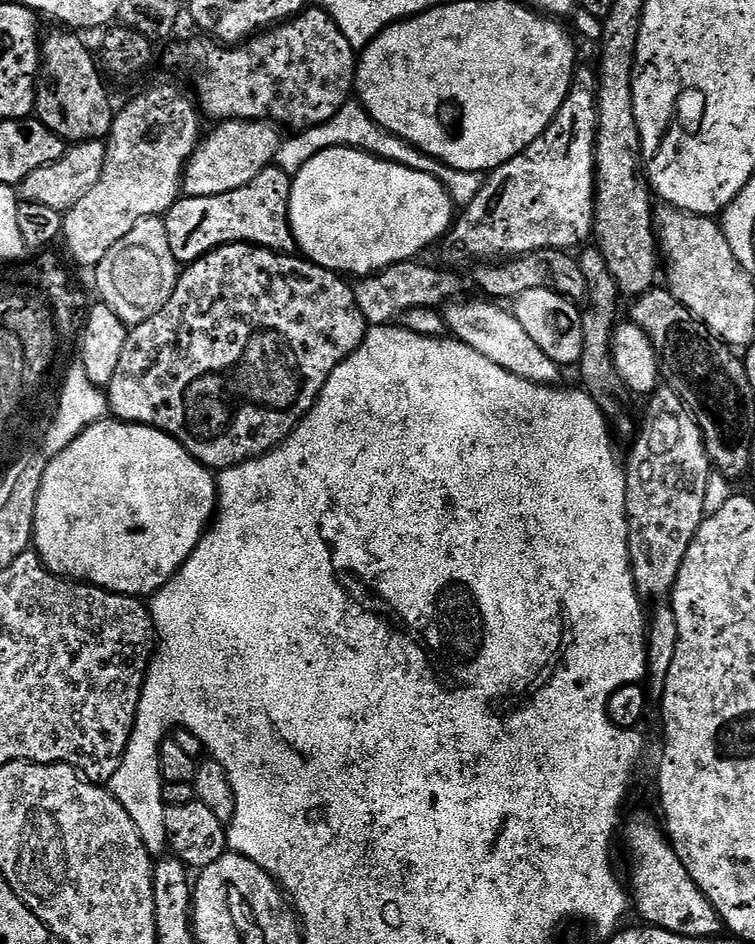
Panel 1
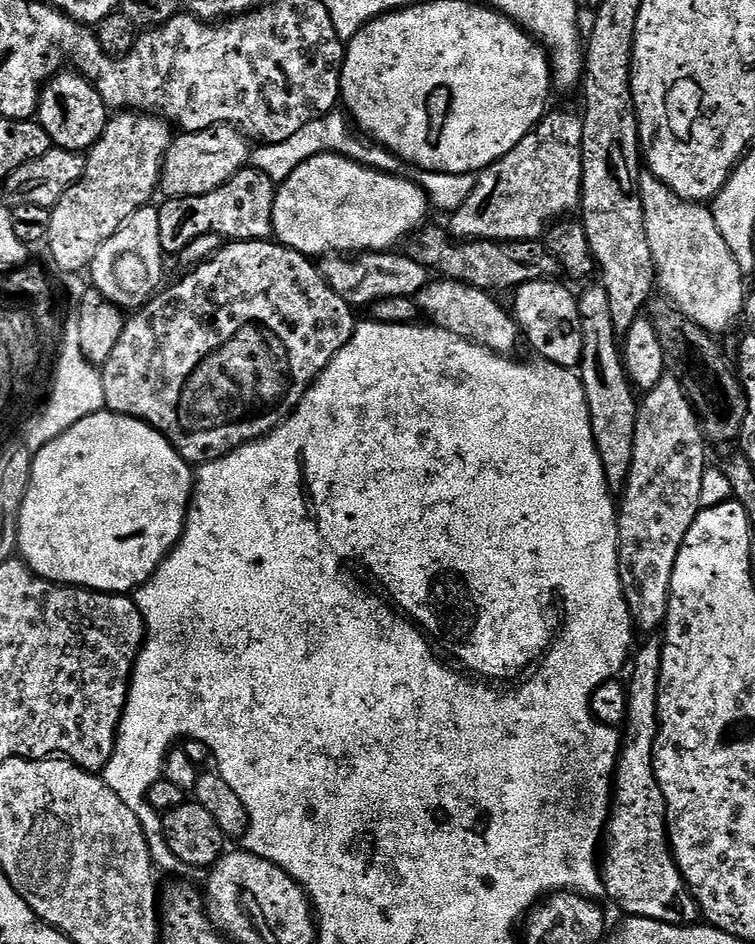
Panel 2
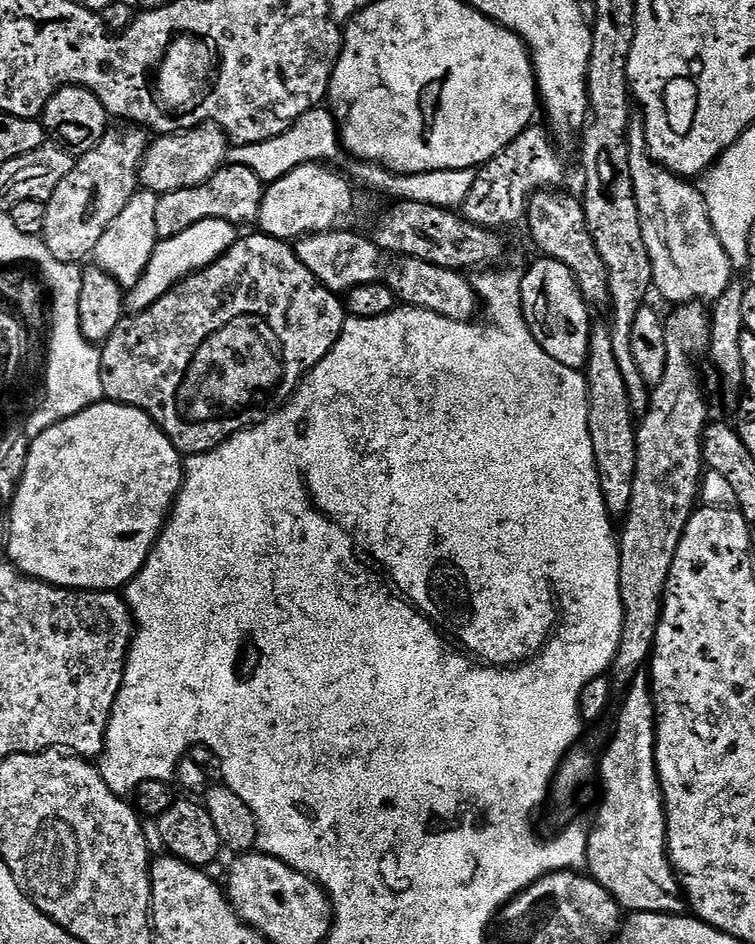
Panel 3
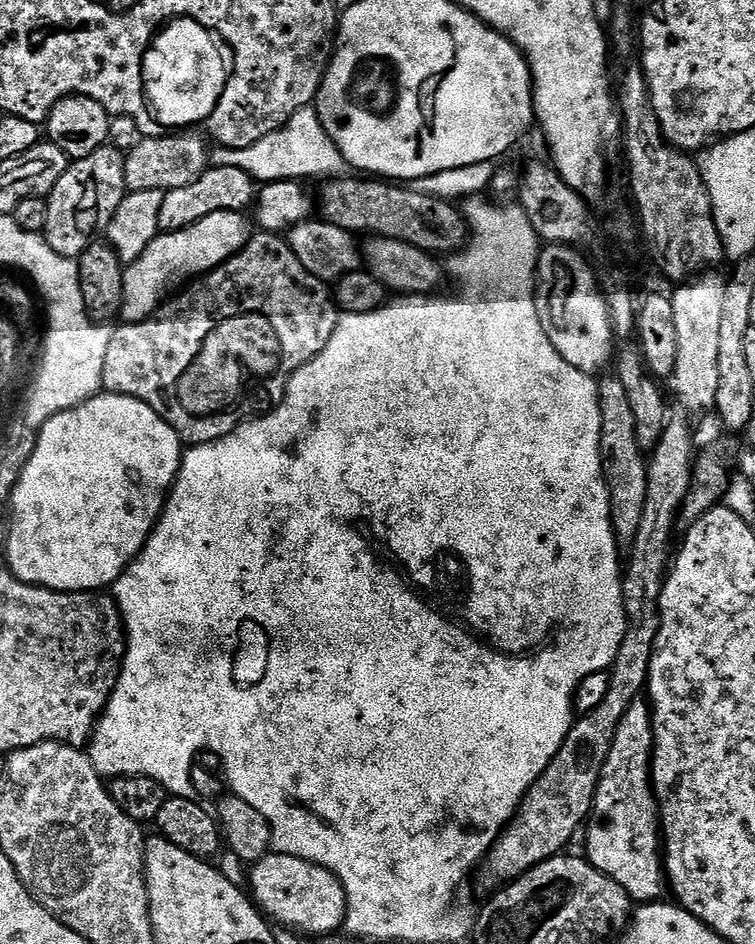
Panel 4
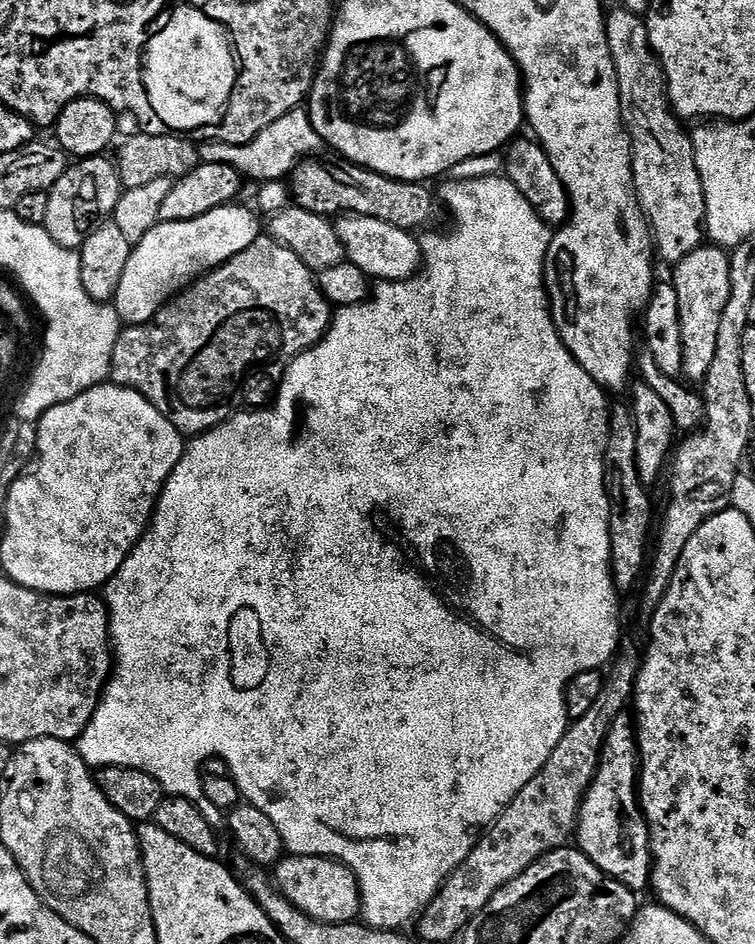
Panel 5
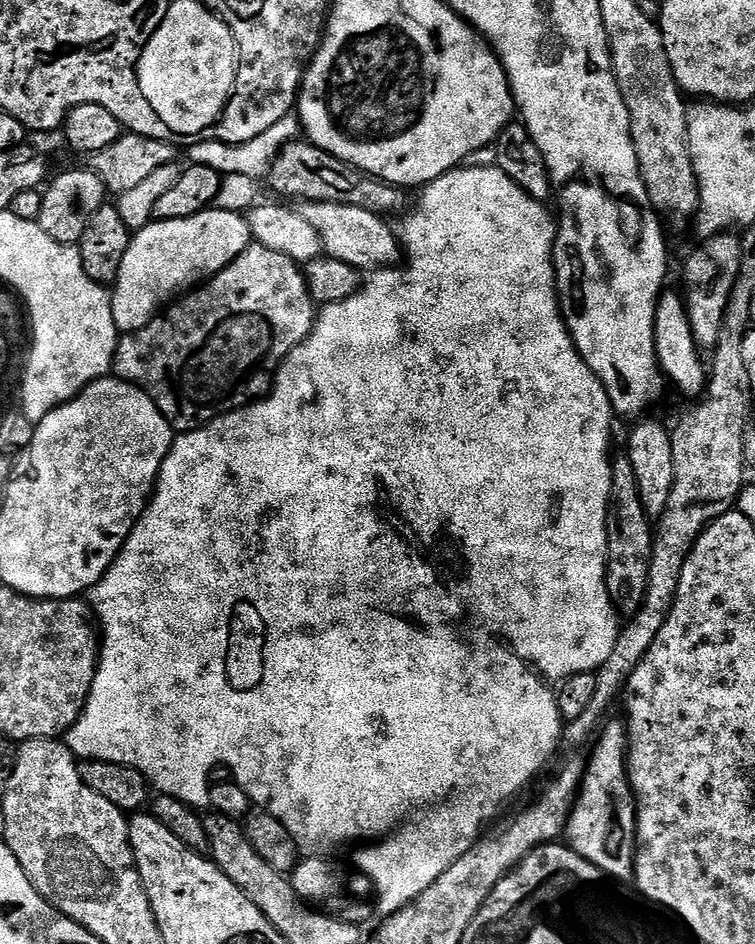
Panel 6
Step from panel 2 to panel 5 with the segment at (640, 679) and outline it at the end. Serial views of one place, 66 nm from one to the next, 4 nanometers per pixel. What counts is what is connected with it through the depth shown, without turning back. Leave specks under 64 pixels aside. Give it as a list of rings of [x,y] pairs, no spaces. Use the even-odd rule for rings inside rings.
[[[631,715],[614,718],[614,726],[610,726],[596,777],[592,779],[580,807],[578,847],[592,859],[594,866],[633,892],[640,894],[643,888],[649,887],[652,878],[652,843],[648,837],[648,823],[640,809],[638,745],[636,725]]]

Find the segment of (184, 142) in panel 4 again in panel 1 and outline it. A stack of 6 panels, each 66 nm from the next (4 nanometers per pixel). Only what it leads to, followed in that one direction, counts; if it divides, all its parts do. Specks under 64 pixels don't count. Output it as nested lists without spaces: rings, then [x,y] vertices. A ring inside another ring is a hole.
[[[226,120],[215,125],[212,133],[205,135],[192,151],[182,171],[182,192],[185,197],[206,198],[214,194],[226,194],[230,190],[238,190],[238,186],[246,186],[250,178],[254,178],[273,159],[273,153],[282,143],[277,125],[263,120]]]

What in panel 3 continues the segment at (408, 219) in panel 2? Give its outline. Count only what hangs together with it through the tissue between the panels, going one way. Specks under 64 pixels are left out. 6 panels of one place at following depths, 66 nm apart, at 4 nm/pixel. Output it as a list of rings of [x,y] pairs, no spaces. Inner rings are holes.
[[[323,163],[298,165],[297,168],[282,178],[269,183],[264,189],[262,206],[260,207],[259,231],[265,236],[273,236],[285,242],[295,242],[309,232],[333,231],[352,212],[356,204],[356,196],[352,193],[353,181],[342,171],[335,172],[335,167]]]

